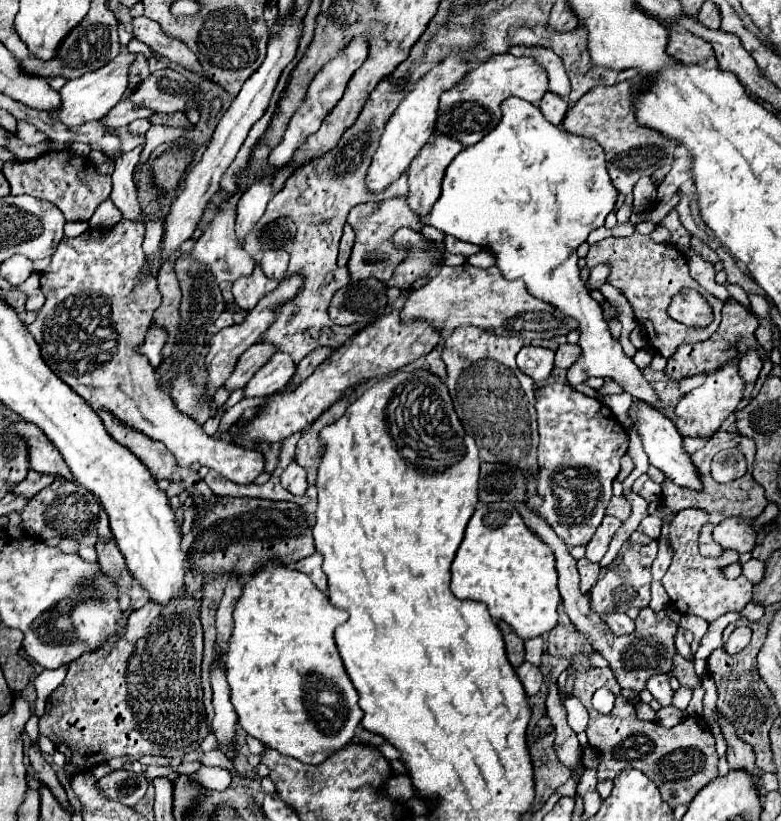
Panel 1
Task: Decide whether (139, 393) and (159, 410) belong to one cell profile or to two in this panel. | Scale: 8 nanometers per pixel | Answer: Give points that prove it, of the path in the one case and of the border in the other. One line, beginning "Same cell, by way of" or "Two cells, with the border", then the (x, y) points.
Same cell, by way of (154, 413)

